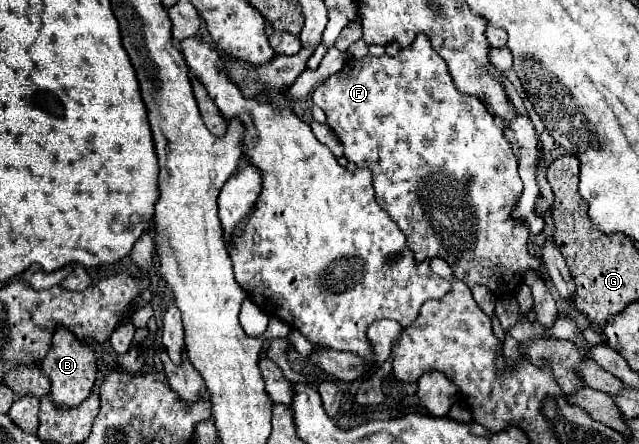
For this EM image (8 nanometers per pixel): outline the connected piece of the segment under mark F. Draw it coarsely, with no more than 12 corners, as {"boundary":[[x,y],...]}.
{"boundary":[[425,35],[311,95],[415,261],[513,295],[517,159]]}

